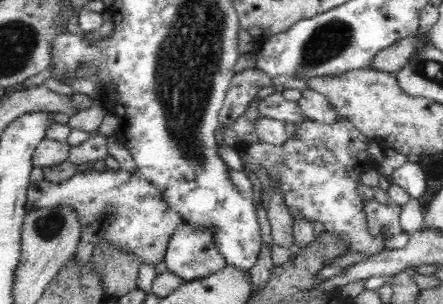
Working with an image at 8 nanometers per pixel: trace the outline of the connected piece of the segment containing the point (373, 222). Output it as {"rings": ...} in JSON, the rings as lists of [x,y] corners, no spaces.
{"rings":[[[365,199],[363,209],[365,209],[365,215],[367,215],[369,233],[371,235],[383,235],[383,237],[387,238],[392,234],[403,231],[399,222],[400,208],[396,204],[383,206],[377,201],[369,203]]]}

